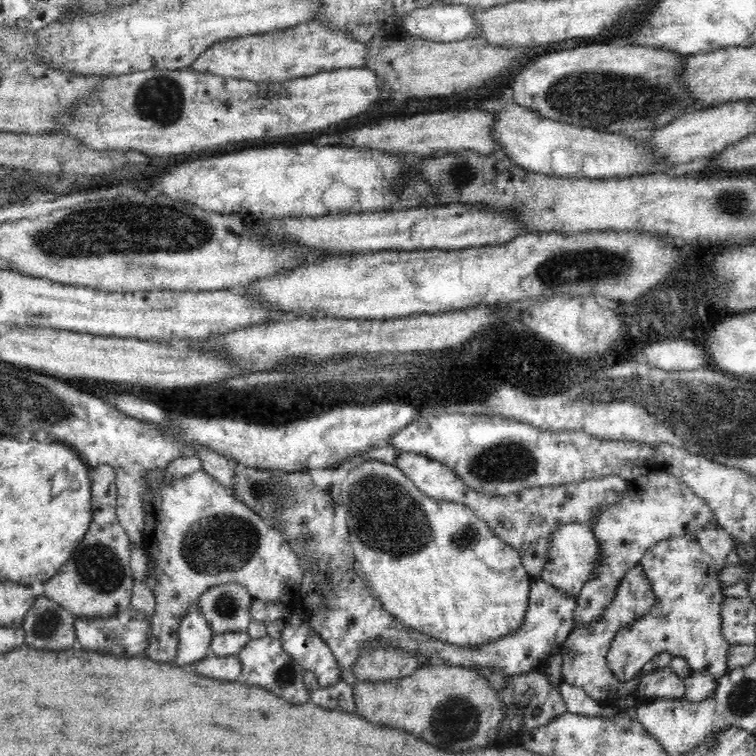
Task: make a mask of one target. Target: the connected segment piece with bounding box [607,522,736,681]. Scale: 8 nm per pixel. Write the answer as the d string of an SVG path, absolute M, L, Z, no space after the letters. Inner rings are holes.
M718 522L709 524L702 530L683 534L682 536L662 540L652 546L644 557L645 574L651 582L655 594L654 608L650 614L637 618L632 624L617 632L607 654L607 665L620 681L631 681L656 654L669 653L686 659L694 672L703 672L712 678L722 678L729 672L727 650L730 644L722 636L722 602L728 597L720 590L720 574L727 567L728 554L735 547L732 535Z

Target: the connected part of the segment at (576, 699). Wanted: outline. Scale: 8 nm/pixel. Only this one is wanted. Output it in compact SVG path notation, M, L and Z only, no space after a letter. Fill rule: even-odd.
M560 682L559 685L562 698L568 707L568 711L580 715L594 715L602 718L612 718L616 714L622 713L622 710L615 706L604 706L597 700L590 698L586 691L580 687L574 687L566 682Z

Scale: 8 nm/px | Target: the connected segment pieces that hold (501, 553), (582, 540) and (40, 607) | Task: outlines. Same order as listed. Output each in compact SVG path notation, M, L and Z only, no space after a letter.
M362 461L350 470L347 478L339 489L339 502L348 506L347 526L349 528L350 544L354 551L356 569L364 576L370 590L380 599L384 610L387 610L402 625L420 631L442 642L456 646L479 647L499 641L507 634L520 628L529 606L531 577L523 566L524 559L513 547L500 541L493 530L474 511L455 502L440 501L430 498L418 490L418 487L397 467L380 461Z
M578 522L563 524L552 533L550 552L540 579L550 586L555 586L563 594L577 597L585 582L594 576L601 552L590 525Z
M39 597L22 620L26 644L44 650L66 650L76 642L74 616L48 597Z

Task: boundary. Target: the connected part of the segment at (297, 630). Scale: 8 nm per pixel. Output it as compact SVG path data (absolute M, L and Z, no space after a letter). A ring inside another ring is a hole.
M287 621L279 638L300 668L312 671L326 688L341 680L340 667L330 647L308 623Z

